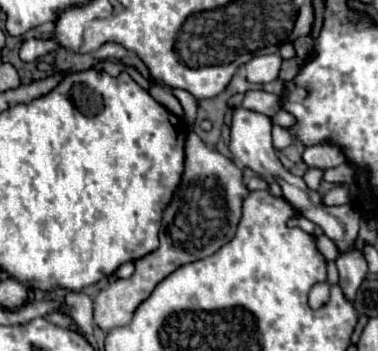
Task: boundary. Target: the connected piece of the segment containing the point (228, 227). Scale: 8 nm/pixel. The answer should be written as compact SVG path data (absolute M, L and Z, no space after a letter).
M194 131L188 132L187 141L185 141L185 171L183 171L177 191L173 193L171 203L163 211L163 221L161 221L161 231L159 231L159 247L135 261L135 273L129 279L115 279L103 291L99 291L99 295L93 301L95 323L103 331L111 331L115 327L129 325L135 309L153 293L153 289L167 275L171 275L175 269L179 269L187 263L193 263L193 261L199 261L199 259L205 259L205 257L217 253L225 243L229 243L235 237L235 231L237 231L237 225L239 225L241 213L243 213L241 211L243 201L247 199L247 195L249 195L249 189L243 189L243 171L229 157L221 155L215 149L205 147L203 141L197 137Z

